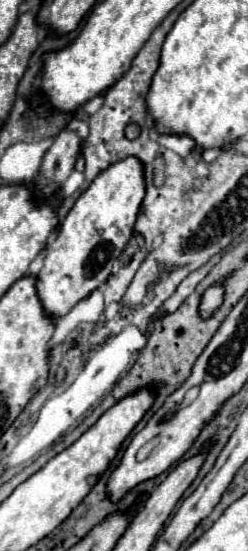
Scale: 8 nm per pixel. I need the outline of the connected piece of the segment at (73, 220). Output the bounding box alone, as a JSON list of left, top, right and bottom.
[36,157,144,321]

